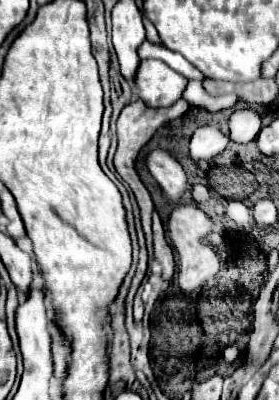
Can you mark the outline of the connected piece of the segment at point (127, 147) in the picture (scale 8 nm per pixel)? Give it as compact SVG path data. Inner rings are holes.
M136 100L136 102L130 102L128 106L124 106L122 114L118 116L118 124L116 124L116 130L118 130L118 148L116 148L116 154L114 154L114 168L116 168L116 172L120 174L120 178L122 178L124 182L128 182L128 186L132 188L132 192L134 192L134 196L136 196L136 202L138 202L138 208L140 208L140 222L142 222L142 230L146 240L149 260L154 258L152 232L154 204L152 204L150 192L148 192L146 186L140 182L140 178L138 178L138 174L136 174L136 170L134 170L134 162L136 162L136 156L138 156L140 148L152 138L152 134L154 134L164 122L182 116L186 110L188 110L188 102L184 102L184 100L178 100L176 104L172 104L172 106L168 106L168 108L152 108L152 106L148 106L144 100Z

